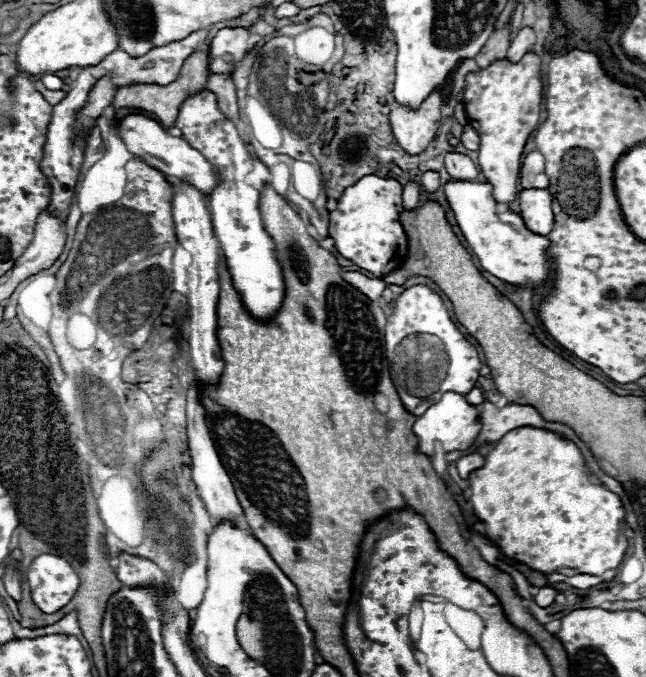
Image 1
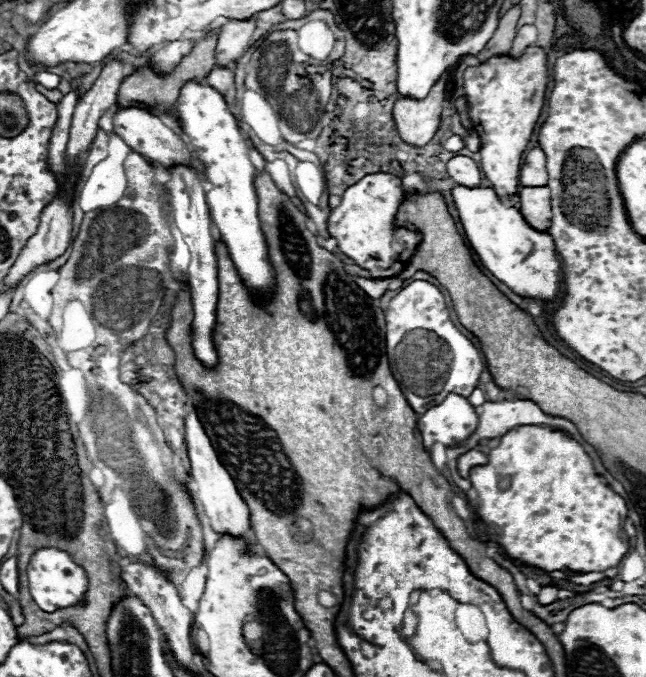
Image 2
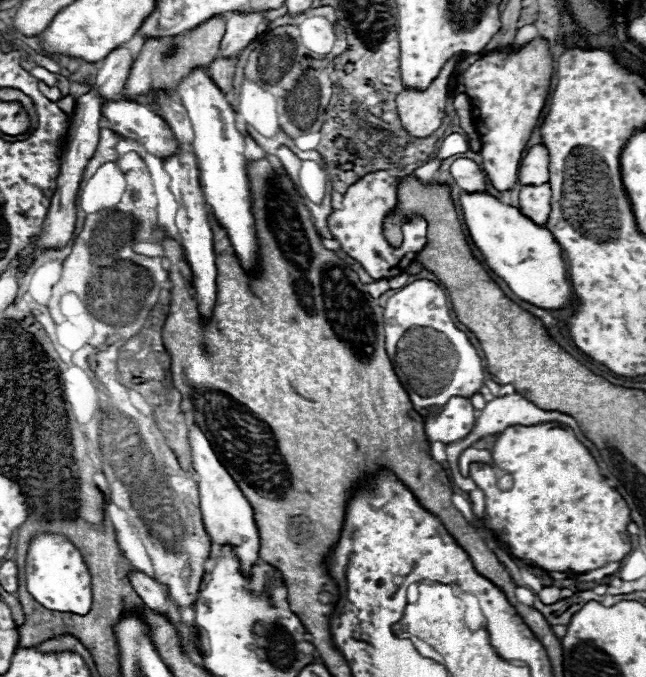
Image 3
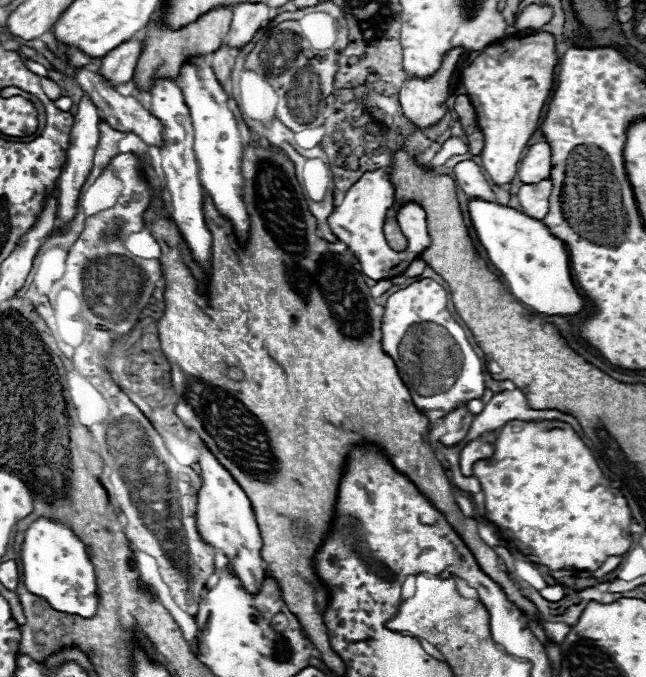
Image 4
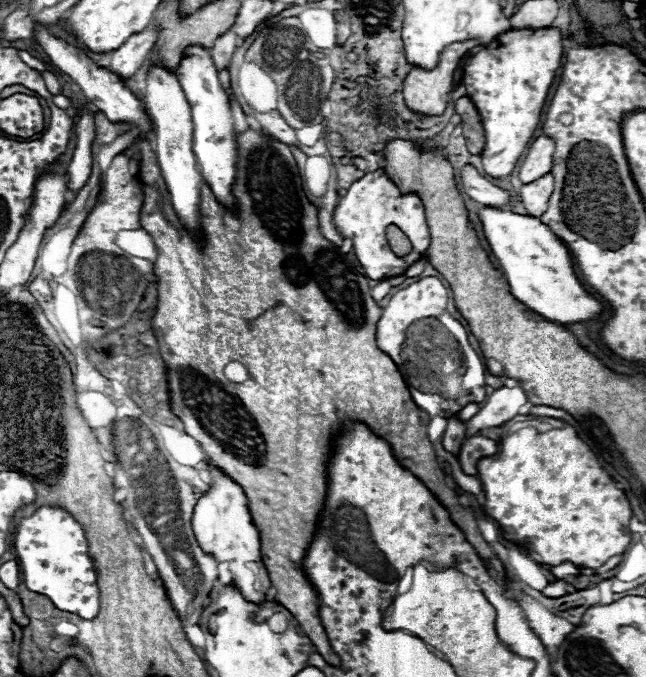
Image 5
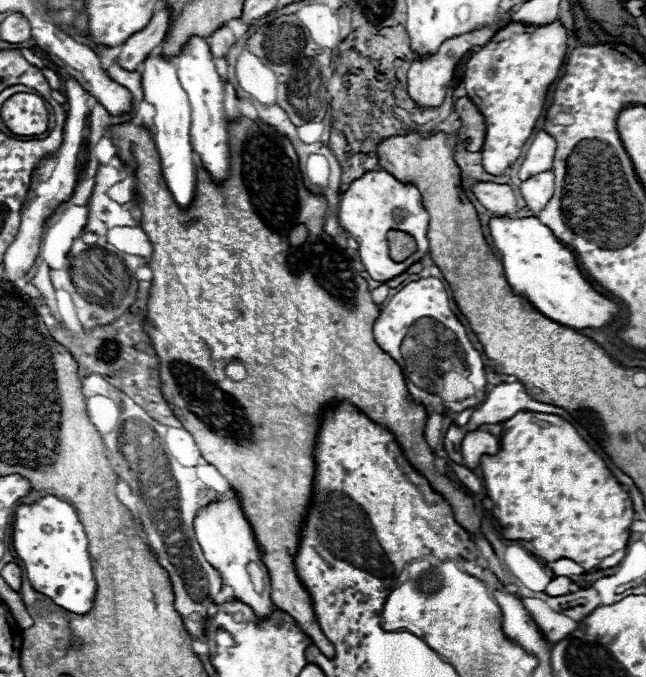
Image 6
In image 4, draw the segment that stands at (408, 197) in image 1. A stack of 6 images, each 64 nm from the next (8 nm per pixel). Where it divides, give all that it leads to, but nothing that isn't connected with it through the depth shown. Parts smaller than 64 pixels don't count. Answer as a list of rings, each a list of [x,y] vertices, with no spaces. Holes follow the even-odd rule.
[[[452,136],[452,138],[448,138],[448,140],[442,144],[440,152],[426,164],[426,168],[430,168],[430,170],[440,168],[440,166],[444,166],[444,162],[446,162],[450,156],[454,156],[454,154],[466,154],[466,152],[468,152],[468,144],[466,144],[462,138]]]

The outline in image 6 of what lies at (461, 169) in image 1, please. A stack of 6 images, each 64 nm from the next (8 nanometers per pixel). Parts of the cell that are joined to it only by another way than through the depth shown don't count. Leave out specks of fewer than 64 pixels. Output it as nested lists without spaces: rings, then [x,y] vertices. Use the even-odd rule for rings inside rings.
[[[476,182],[472,184],[472,194],[476,196],[476,200],[490,210],[492,214],[498,216],[514,216],[518,206],[516,206],[516,198],[510,186],[506,184],[494,184],[494,182]]]

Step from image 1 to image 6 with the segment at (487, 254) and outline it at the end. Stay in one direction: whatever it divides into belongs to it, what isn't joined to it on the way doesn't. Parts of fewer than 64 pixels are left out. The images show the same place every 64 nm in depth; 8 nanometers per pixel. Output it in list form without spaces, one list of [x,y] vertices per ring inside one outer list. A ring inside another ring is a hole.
[[[492,216],[488,226],[494,248],[500,252],[500,262],[508,284],[518,296],[524,296],[540,314],[574,330],[602,328],[616,320],[616,316],[620,314],[620,306],[614,300],[598,294],[590,286],[590,282],[584,280],[570,248],[558,242],[552,230],[538,218]]]

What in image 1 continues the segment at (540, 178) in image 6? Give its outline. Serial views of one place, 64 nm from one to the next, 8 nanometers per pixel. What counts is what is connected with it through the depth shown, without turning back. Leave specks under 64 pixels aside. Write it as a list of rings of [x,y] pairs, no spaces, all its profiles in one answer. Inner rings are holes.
[[[522,190],[518,194],[520,200],[520,216],[530,232],[540,236],[548,236],[554,228],[554,212],[552,212],[552,196],[544,190]]]

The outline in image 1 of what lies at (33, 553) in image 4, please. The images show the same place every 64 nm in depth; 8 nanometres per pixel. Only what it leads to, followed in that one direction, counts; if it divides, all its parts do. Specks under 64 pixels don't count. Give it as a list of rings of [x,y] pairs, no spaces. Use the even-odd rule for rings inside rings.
[[[54,554],[34,558],[25,576],[32,600],[44,614],[54,614],[64,608],[74,598],[80,584],[74,568]]]

